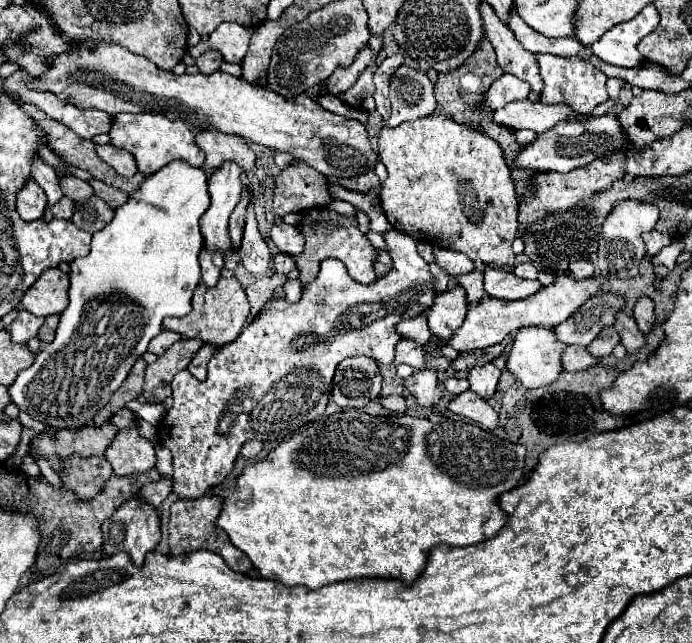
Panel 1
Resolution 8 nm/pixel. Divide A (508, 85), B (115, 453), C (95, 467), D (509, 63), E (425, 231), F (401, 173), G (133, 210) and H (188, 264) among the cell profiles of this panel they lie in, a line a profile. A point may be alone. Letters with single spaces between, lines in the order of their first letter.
A
B
C
D
E F
G H

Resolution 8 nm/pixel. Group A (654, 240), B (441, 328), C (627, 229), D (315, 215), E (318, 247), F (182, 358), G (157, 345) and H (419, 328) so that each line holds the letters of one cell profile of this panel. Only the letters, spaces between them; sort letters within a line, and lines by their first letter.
A
B
C
D E
F
G
H

